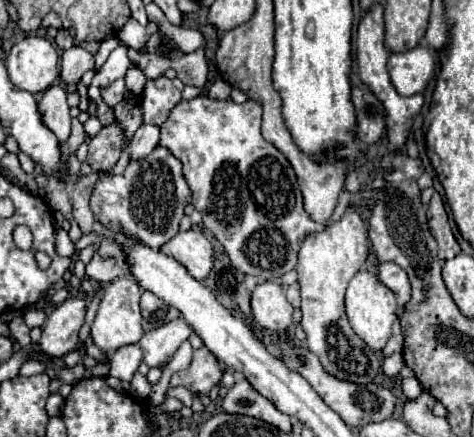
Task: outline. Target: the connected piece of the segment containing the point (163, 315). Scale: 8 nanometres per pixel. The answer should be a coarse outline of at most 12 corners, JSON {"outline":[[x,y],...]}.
{"outline":[[152,292],[142,294],[142,326],[156,330],[180,318]]}

